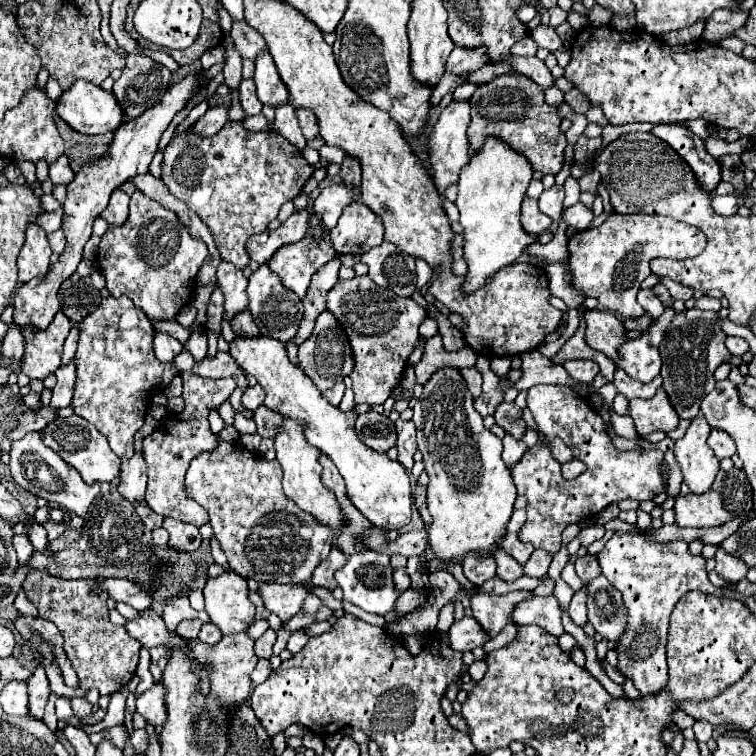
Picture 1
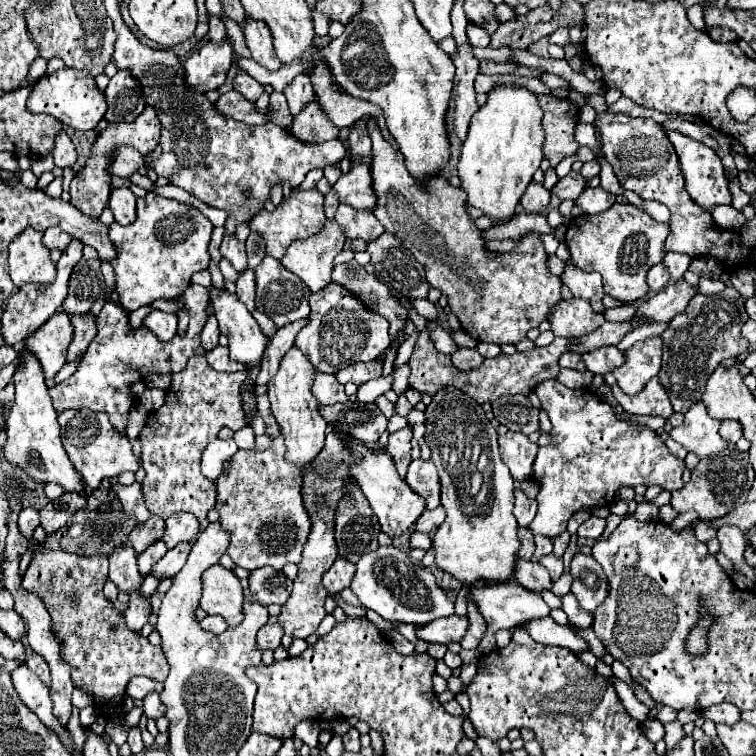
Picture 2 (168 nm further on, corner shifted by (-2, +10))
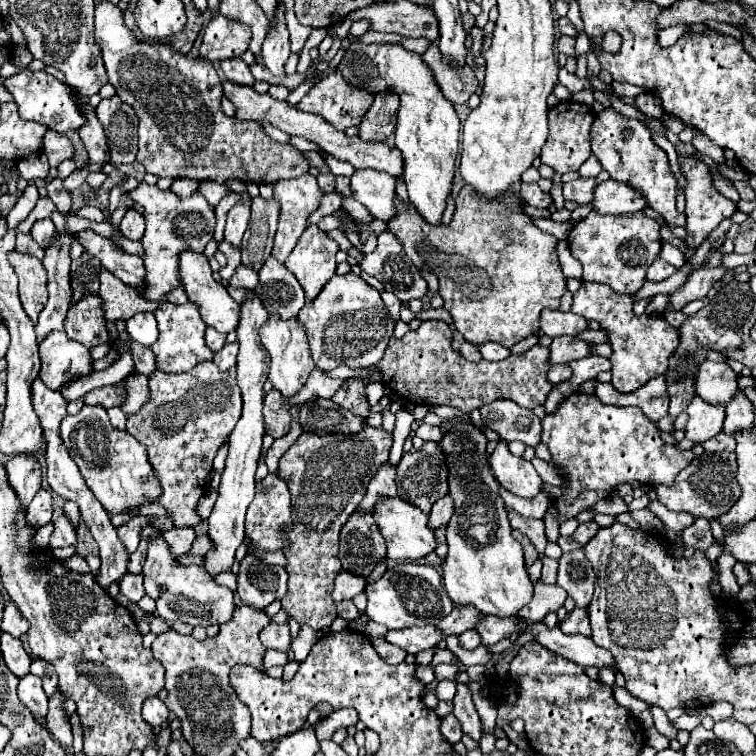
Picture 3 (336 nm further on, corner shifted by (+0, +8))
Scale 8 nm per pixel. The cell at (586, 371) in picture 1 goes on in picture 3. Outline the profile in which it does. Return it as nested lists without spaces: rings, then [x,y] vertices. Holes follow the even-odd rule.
[[[552,365],[550,371],[548,371],[548,379],[550,379],[554,385],[570,379],[570,375],[572,375],[572,369],[570,369],[568,365]]]

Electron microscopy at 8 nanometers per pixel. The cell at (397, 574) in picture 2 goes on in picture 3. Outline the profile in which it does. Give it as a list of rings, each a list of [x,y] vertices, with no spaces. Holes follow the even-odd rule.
[[[414,561],[396,563],[394,567],[386,569],[386,573],[380,579],[366,585],[364,593],[368,597],[366,615],[380,625],[386,625],[388,629],[404,629],[412,625],[438,625],[440,619],[446,617],[454,607],[454,603],[446,595],[440,573],[432,565]]]

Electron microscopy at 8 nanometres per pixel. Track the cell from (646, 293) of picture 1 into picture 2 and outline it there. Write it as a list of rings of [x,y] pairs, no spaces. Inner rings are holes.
[[[658,263],[658,265],[654,265],[650,271],[648,271],[648,287],[652,289],[652,291],[662,291],[666,285],[668,285],[668,281],[670,281],[670,273],[666,271],[666,267],[662,265],[662,263]]]

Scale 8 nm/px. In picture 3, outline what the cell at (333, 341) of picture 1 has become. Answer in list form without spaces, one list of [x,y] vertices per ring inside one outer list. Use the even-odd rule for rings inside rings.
[[[354,273],[334,275],[320,295],[302,307],[298,323],[306,331],[316,367],[324,373],[338,365],[360,369],[378,363],[394,331],[394,323],[380,299],[380,293]]]

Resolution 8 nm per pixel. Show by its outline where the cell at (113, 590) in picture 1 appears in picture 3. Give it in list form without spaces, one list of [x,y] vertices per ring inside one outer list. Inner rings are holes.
[[[202,535],[202,537],[196,537],[196,541],[194,541],[194,545],[192,545],[192,549],[190,549],[190,553],[192,555],[206,555],[208,551],[212,549],[212,543],[210,543],[210,539],[208,539],[208,535]]]

